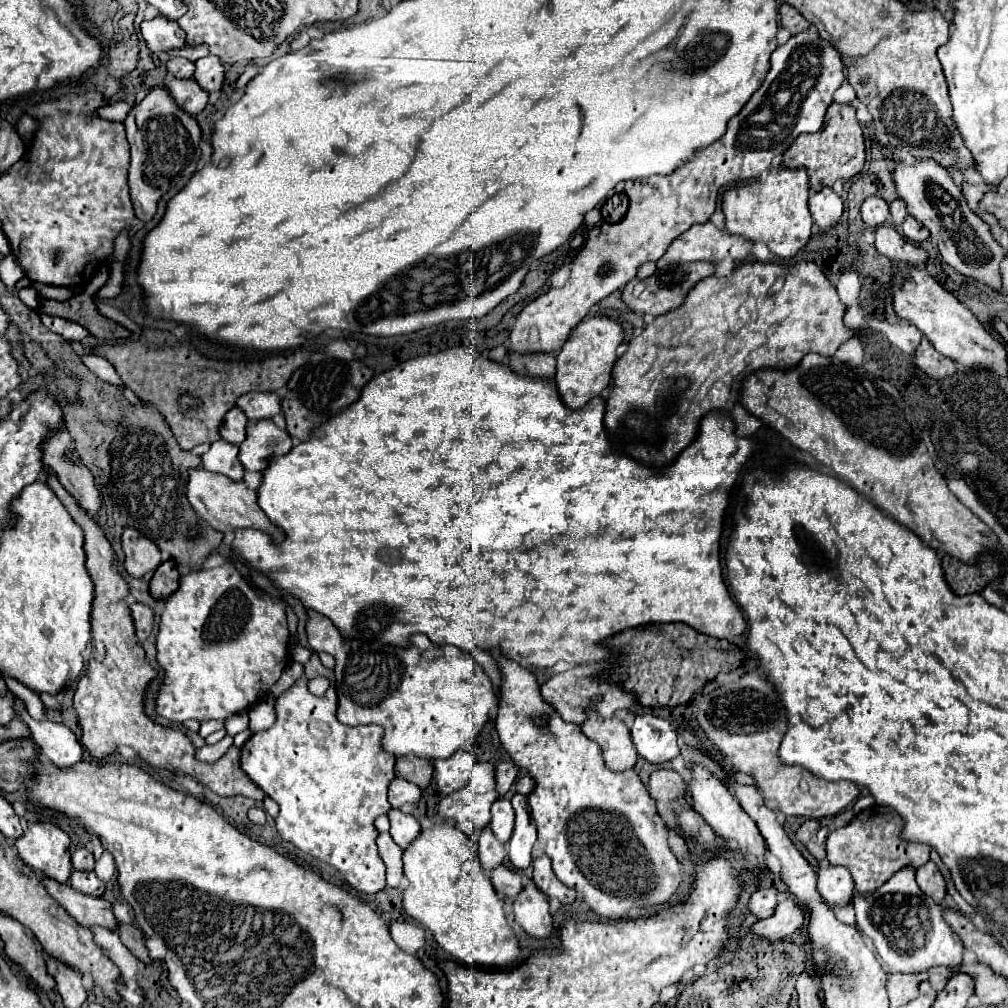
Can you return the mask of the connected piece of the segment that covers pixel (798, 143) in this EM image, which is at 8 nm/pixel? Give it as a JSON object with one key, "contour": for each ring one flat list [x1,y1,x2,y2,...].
{"contour":[[832,103,826,113,826,123,816,133,800,135,790,149,784,153,784,167,804,167,810,175,810,187,814,191,820,191,826,185,834,185,834,181,842,179,848,181,854,175,858,175,866,161,866,145,864,145,864,133,856,119,856,109,842,103]]}

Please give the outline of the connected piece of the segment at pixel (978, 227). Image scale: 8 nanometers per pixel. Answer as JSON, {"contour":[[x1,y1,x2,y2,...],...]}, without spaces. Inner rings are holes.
{"contour":[[932,159,914,161,912,165,900,161,894,171,894,183,898,195,908,203,908,213,930,231,932,239,936,239,942,259,964,277,972,277,994,291,1000,291,1000,263,1006,257,1006,251,992,237,990,225,968,209,968,203,950,173]]}

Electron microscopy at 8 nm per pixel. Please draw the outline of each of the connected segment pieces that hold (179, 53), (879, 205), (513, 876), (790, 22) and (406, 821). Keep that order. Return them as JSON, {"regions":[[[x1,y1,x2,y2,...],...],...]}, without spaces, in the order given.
{"regions":[[[182,47,182,49,170,51,170,55,172,57,184,57,184,59,190,59,194,63,198,57,206,57,208,49,206,47]],[[868,197,862,203,862,219,868,227,880,227,888,217,888,203,882,197]],[[498,865,492,873,490,873,490,879,492,879,492,885,496,889,498,895,504,895,504,897,516,897,518,891,522,889,522,875,516,873,514,869,506,867,506,865]],[[786,3,780,5,780,21,782,21,782,27,790,29,792,35,796,35,796,33,800,33,800,31,810,27,810,23,794,7,790,7]],[[390,809,388,819,390,819,390,831,388,833,392,835,392,839,402,849,406,849,414,841,414,837,418,835,418,831,420,831,418,821,412,815,408,815,408,813,400,811,400,809]]]}

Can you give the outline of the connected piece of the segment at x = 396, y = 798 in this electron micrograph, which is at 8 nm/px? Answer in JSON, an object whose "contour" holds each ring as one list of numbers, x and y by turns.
{"contour":[[394,777,390,783,390,791,388,791,388,801,392,807,402,807,404,803,416,803,420,799,422,791,418,785,404,781,400,777]]}

